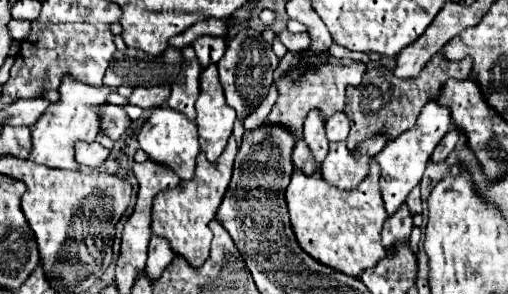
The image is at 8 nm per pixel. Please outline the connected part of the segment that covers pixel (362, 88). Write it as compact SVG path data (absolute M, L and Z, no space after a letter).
M436 53L428 61L428 65L420 71L420 75L414 79L398 79L394 75L394 71L384 65L372 67L370 71L366 71L366 75L358 87L348 87L348 91L346 91L344 113L348 115L348 119L352 119L352 129L346 139L348 149L354 151L356 143L360 143L380 131L388 131L392 137L398 137L406 129L414 127L416 117L420 115L422 107L428 101L438 97L440 87L446 79L450 79L450 77L466 79L470 73L472 73L470 57L464 57L462 61L448 61L446 57L442 57L442 53Z

